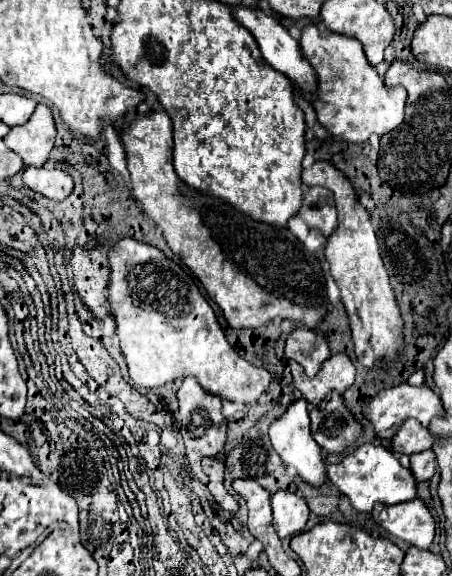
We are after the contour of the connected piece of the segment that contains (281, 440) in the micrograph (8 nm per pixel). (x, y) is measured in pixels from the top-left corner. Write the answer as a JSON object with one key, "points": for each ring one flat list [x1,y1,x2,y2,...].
{"points":[[298,400,294,404,290,404,290,408,284,412,282,418,278,418,272,426,270,426,270,442,276,450,276,454,282,458,284,466,292,468,296,472,296,476,300,476,308,486,320,488,322,484,326,484,326,464,322,458,322,448,314,442,312,434,310,434,310,418,308,418,308,404,306,400]]}

